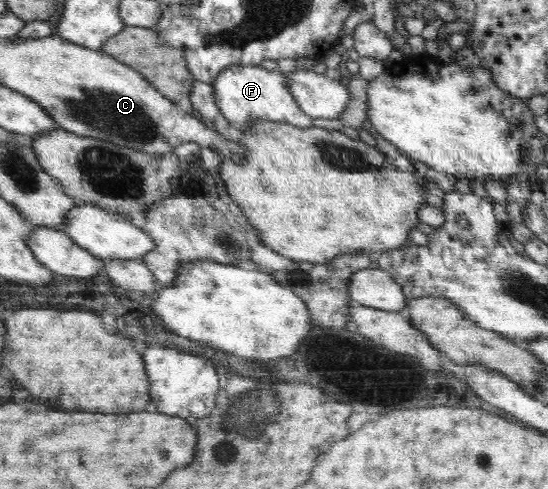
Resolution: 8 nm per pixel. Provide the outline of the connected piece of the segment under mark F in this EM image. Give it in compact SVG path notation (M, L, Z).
M260 65L230 66L213 81L215 102L231 127L235 129L245 130L255 121L282 122L301 129L313 126L314 119L299 107L287 83L285 74L278 70L267 71Z

